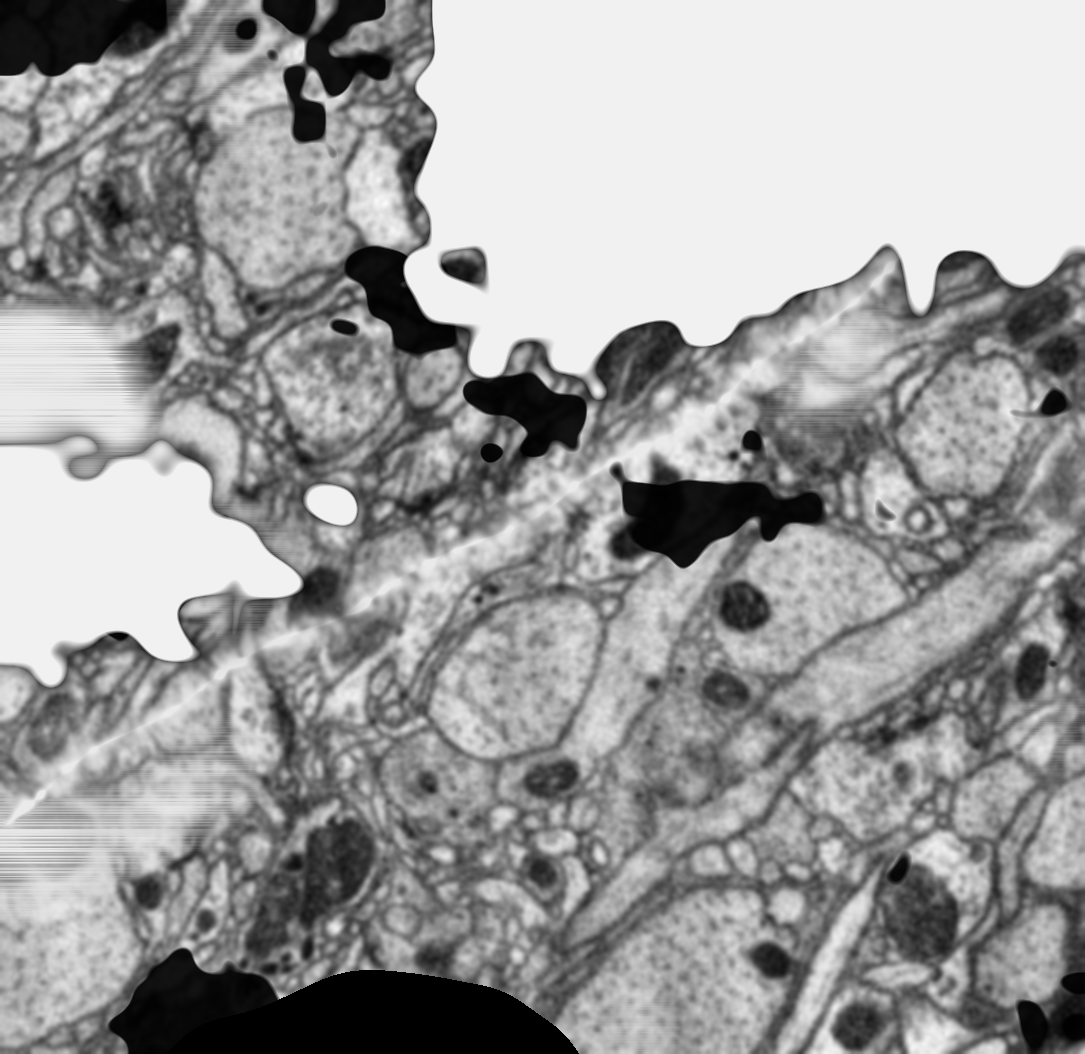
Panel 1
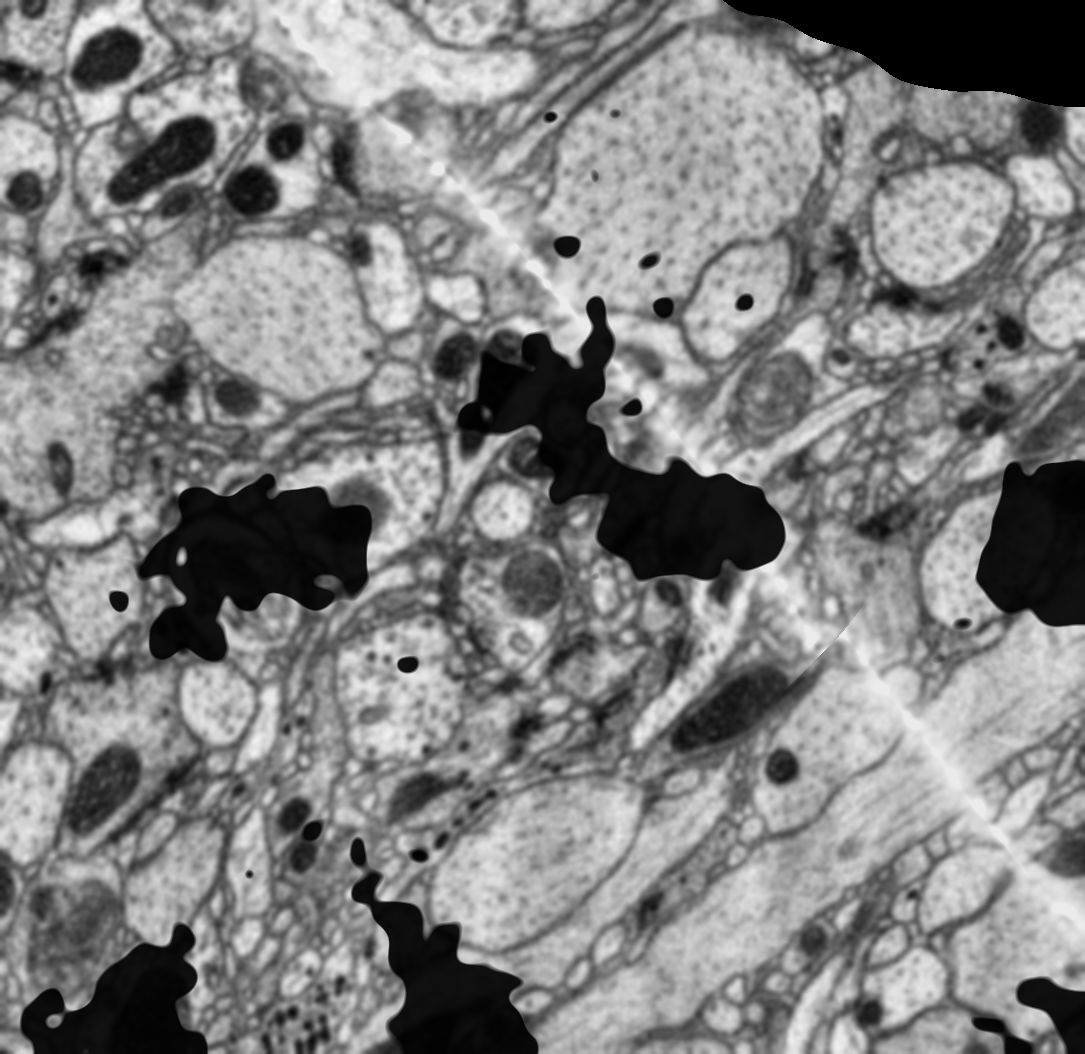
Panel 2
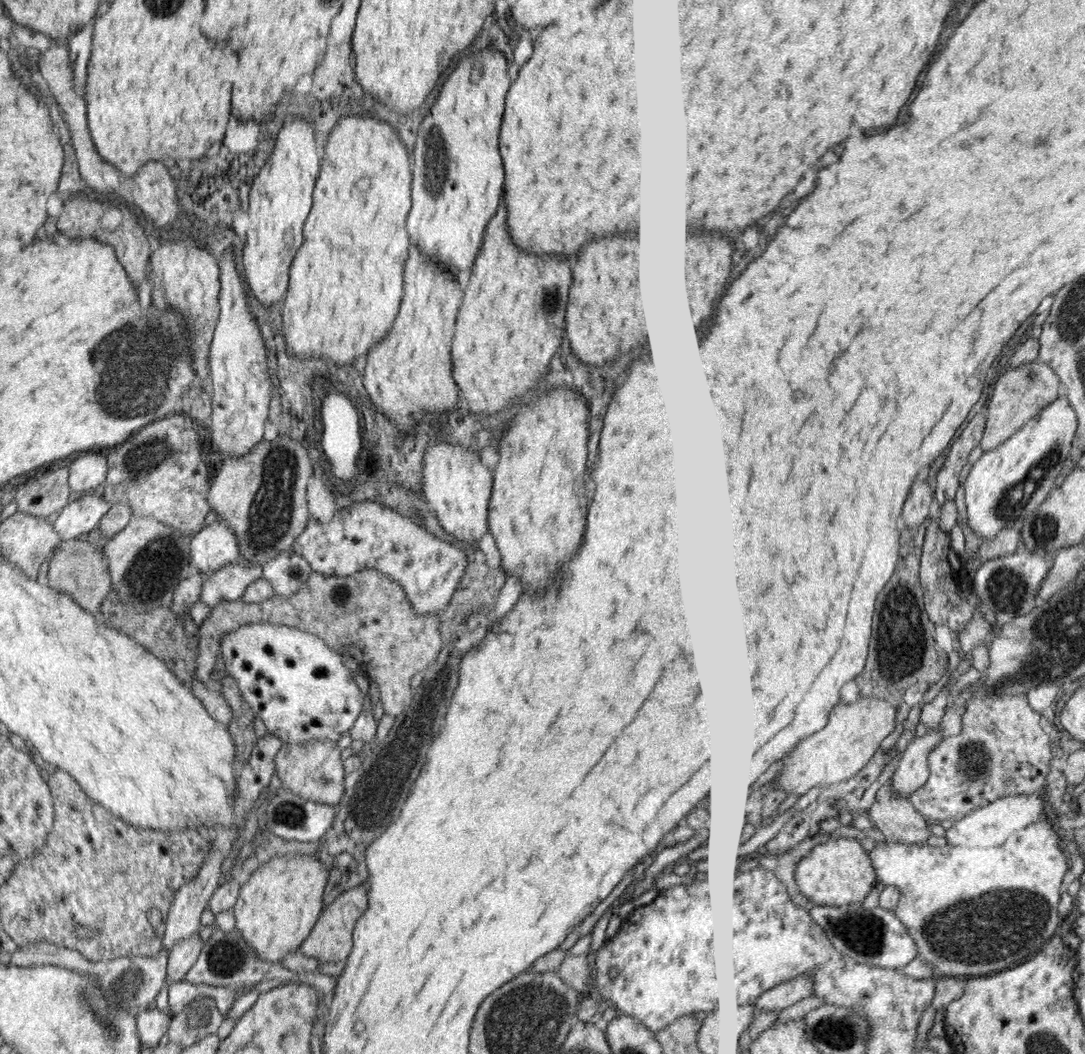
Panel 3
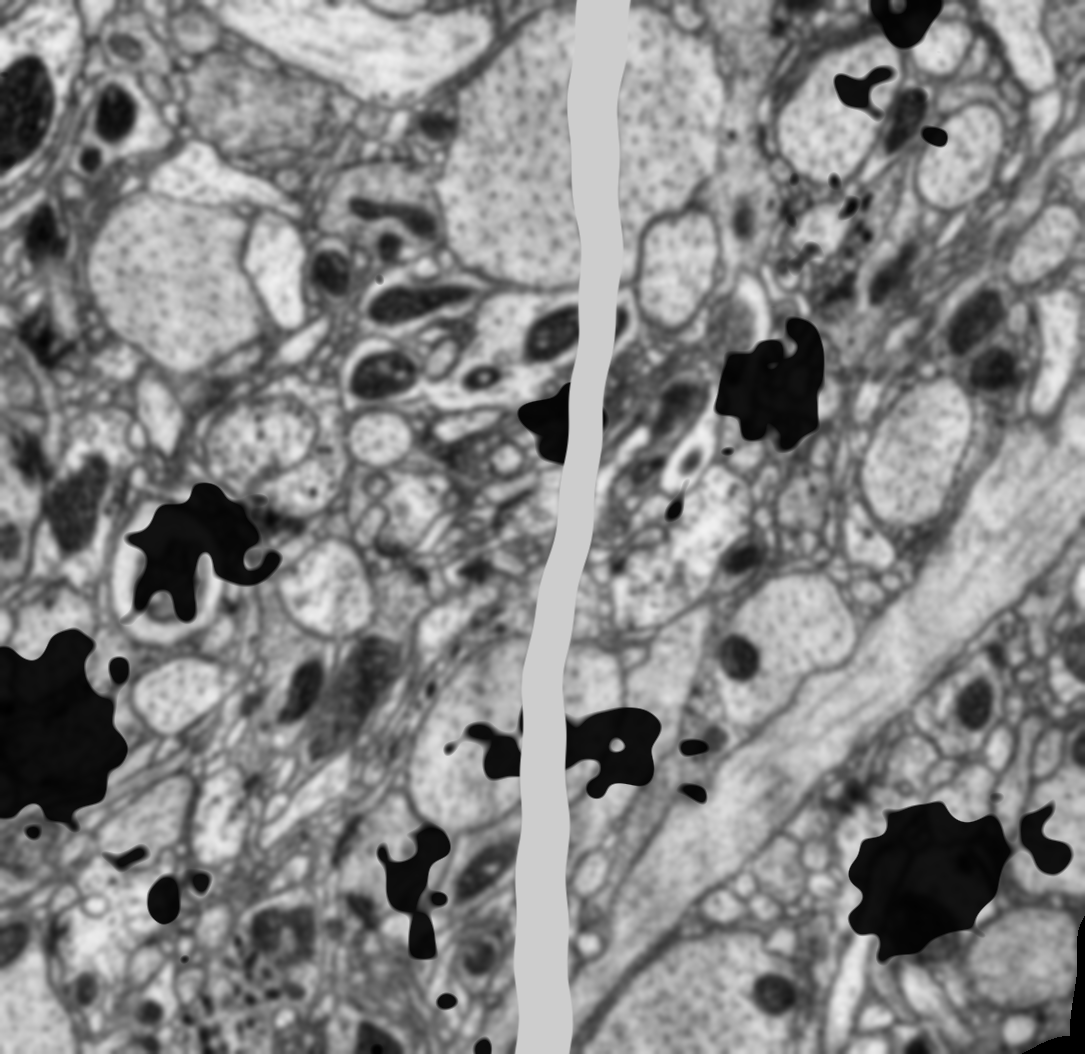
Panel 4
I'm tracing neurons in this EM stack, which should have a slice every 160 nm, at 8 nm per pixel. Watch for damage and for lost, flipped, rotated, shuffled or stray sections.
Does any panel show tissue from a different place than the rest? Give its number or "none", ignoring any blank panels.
3

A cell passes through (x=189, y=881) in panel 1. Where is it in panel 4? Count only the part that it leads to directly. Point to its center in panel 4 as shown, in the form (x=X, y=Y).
(x=147, y=961)

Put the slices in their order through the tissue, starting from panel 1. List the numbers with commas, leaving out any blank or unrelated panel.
1, 4, 2

